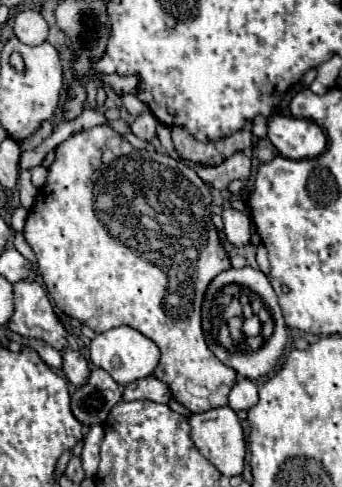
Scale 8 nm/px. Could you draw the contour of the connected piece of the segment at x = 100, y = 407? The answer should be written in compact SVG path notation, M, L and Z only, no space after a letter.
M94 369L88 383L74 391L72 395L72 413L80 423L96 425L104 423L108 411L122 399L120 385L104 371Z

